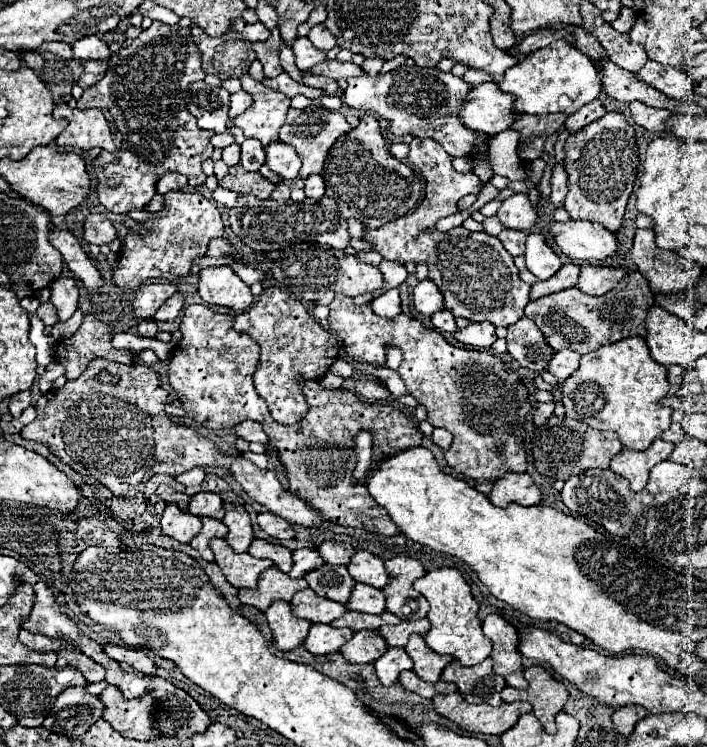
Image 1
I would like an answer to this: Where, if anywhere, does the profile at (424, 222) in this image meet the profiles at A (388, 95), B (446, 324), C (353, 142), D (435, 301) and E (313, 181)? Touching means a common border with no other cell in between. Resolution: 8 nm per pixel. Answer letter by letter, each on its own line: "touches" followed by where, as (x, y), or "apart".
A: touches (438, 143)
B: touches (450, 312)
C: touches (400, 216)
D: touches (438, 289)
E: apart

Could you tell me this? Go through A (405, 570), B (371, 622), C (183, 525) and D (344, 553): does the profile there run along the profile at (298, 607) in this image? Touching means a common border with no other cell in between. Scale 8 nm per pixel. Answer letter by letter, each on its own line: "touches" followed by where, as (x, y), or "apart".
A: apart
B: touches (339, 617)
C: apart
D: apart

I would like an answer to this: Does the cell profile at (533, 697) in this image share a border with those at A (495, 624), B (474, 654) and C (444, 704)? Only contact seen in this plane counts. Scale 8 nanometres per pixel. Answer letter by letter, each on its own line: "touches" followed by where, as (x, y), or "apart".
A: touches (526, 681)
B: apart
C: touches (520, 700)

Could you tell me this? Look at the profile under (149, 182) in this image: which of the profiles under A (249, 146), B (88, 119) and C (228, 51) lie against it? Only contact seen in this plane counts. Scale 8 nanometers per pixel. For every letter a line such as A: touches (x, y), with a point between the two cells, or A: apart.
A: apart
B: touches (89, 107)
C: touches (198, 49)

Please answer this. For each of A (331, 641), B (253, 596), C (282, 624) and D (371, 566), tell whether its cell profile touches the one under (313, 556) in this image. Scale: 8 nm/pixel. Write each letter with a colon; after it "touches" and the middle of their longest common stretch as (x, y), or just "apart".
A: apart
B: touches (293, 577)
C: apart
D: apart

